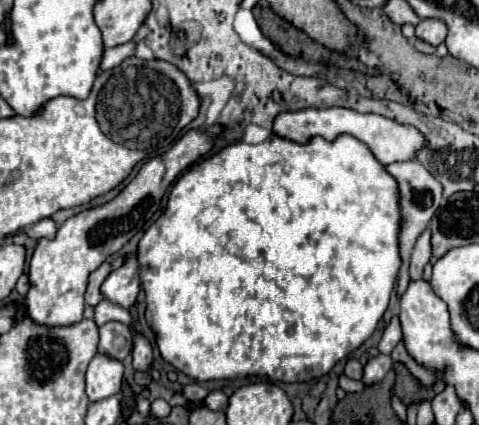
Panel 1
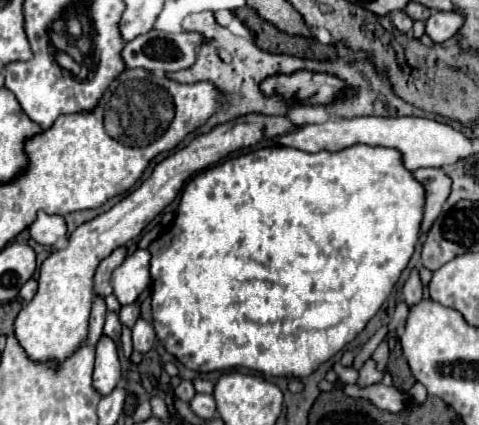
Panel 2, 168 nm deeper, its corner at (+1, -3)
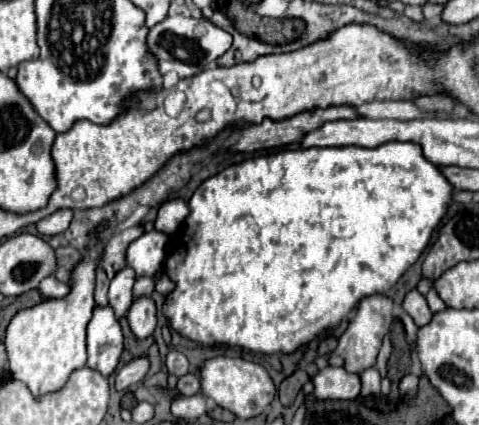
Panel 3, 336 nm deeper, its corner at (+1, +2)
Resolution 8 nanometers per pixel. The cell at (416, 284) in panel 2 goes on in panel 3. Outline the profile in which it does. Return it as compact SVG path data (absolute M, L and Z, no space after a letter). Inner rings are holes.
M413 289L413 291L407 293L407 297L403 301L403 309L413 317L413 321L419 327L425 325L425 323L429 323L429 319L431 319L431 311L427 307L427 301L425 301L425 297L417 289Z

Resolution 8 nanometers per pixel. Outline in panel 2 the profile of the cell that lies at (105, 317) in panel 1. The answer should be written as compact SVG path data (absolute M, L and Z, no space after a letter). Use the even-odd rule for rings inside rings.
M133 302L133 304L129 304L129 306L123 306L121 312L119 312L119 318L121 318L121 322L123 322L127 328L131 328L131 326L135 324L135 320L139 318L139 304Z

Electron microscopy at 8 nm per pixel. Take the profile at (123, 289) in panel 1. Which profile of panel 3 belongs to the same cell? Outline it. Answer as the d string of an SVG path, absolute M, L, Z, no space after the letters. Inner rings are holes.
M147 231L135 239L127 249L127 267L135 271L135 277L153 277L163 263L167 235L159 231Z

